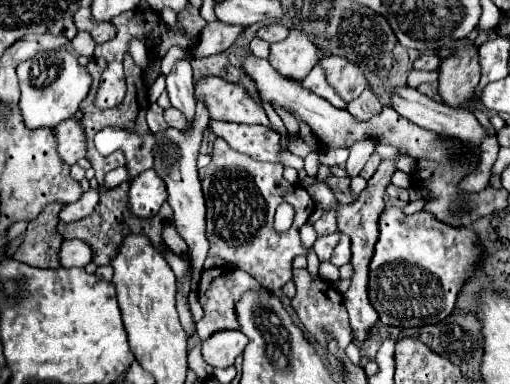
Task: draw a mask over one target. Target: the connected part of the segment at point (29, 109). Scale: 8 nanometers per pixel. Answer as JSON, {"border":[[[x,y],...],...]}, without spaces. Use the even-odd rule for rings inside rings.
{"border":[[[65,48],[39,52],[31,60],[19,64],[17,76],[21,86],[19,110],[29,130],[37,130],[45,126],[55,128],[59,122],[71,118],[79,110],[79,104],[87,96],[91,86],[91,74]]]}

